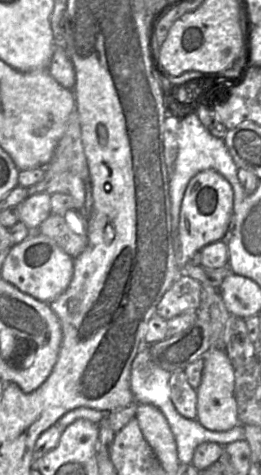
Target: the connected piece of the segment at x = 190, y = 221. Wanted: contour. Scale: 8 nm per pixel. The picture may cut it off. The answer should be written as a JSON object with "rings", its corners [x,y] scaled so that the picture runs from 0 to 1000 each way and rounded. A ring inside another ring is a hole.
{"rings":[[[816,356],[766,360],[713,394],[690,444],[682,482],[682,556],[728,552],[736,539],[785,518],[858,505],[893,453],[897,406],[885,387]]]}

